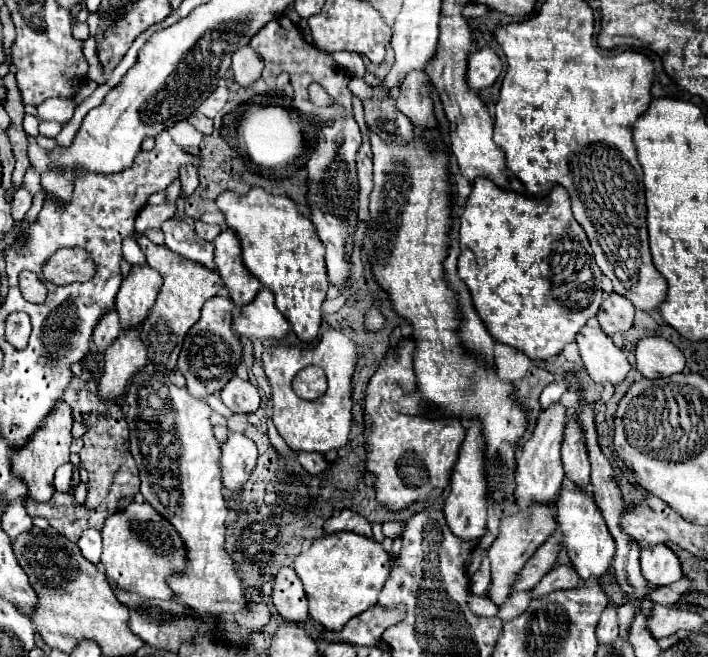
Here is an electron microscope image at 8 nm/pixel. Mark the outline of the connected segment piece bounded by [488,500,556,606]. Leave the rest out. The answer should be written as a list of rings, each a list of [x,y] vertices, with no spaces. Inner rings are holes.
[[[552,500],[548,506],[530,506],[528,510],[518,510],[516,514],[504,516],[500,520],[500,536],[492,542],[488,548],[490,558],[490,570],[492,570],[492,588],[490,598],[496,606],[500,606],[512,592],[512,582],[516,578],[516,570],[520,570],[526,560],[554,534],[556,530],[556,518],[554,518],[554,506],[556,500]]]

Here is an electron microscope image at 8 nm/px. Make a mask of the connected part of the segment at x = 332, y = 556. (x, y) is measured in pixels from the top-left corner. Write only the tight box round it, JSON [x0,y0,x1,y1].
[294,532,390,630]

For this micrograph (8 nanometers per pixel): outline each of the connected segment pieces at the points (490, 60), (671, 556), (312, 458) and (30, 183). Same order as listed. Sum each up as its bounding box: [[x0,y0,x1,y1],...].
[[468,48,502,90],[640,544,682,588],[298,452,328,474],[22,166,42,194]]

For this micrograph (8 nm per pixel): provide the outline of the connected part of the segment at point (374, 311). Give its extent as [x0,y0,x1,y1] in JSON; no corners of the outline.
[366,306,384,330]

